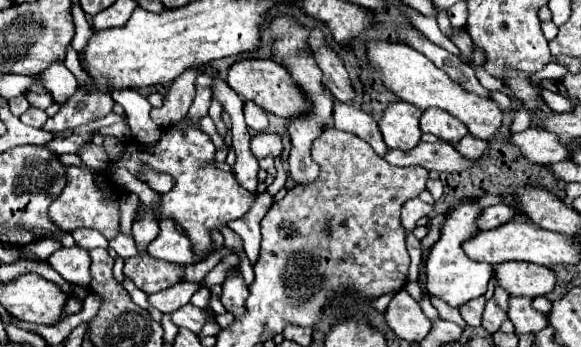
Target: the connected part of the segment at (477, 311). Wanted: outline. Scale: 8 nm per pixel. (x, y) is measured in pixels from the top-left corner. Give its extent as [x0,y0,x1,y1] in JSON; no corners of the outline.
[460,296,486,326]

